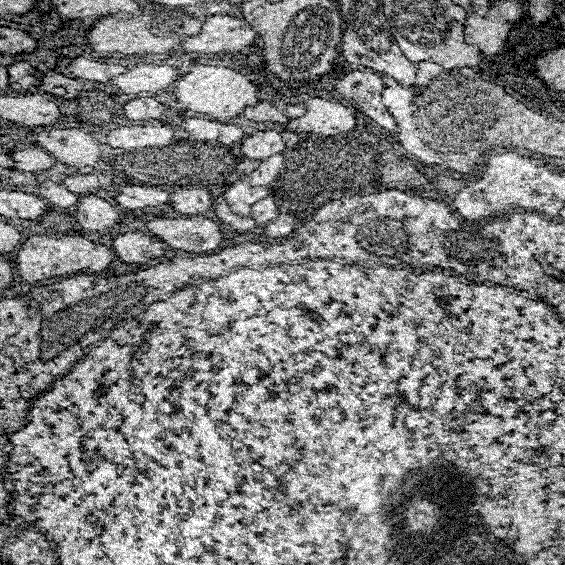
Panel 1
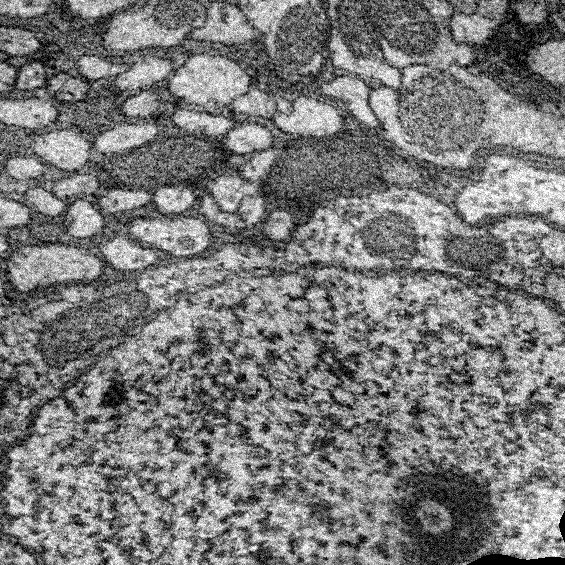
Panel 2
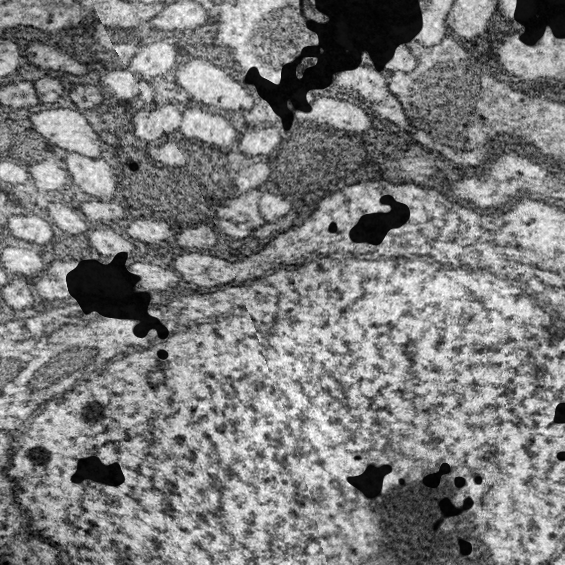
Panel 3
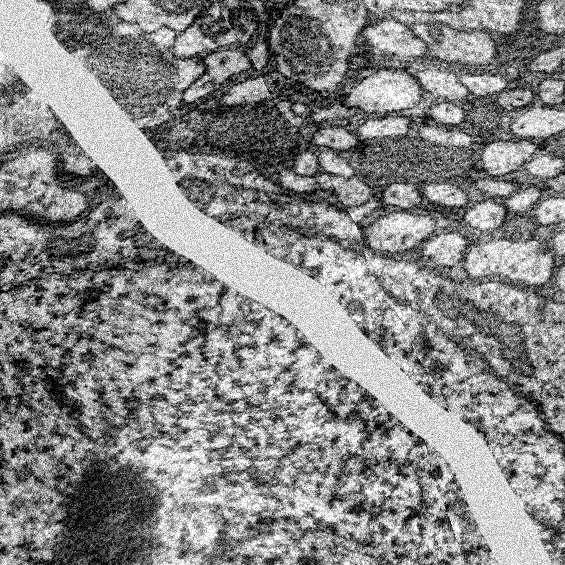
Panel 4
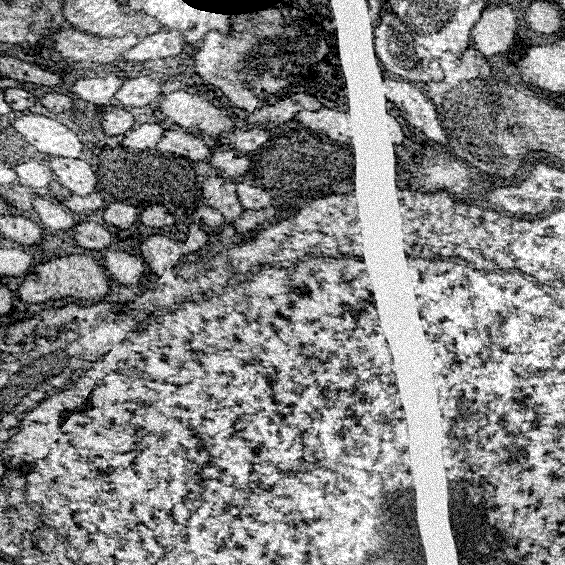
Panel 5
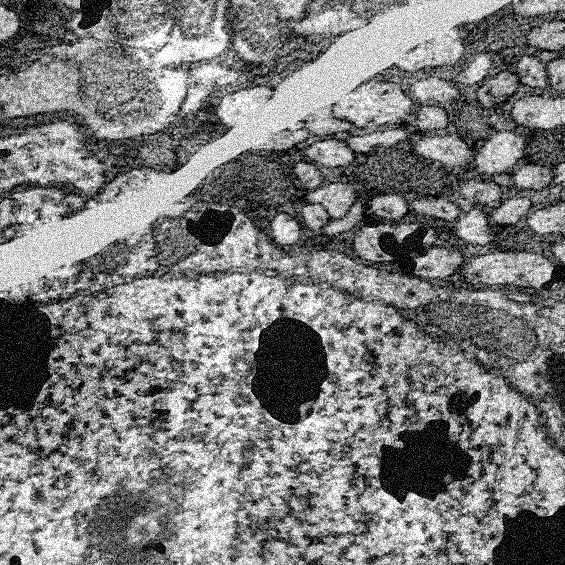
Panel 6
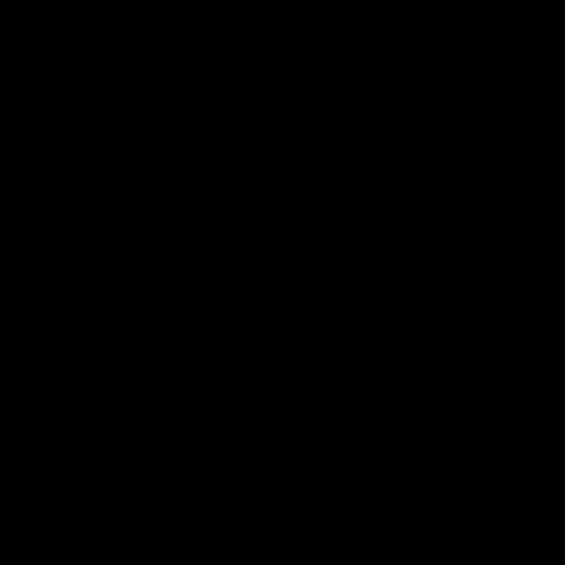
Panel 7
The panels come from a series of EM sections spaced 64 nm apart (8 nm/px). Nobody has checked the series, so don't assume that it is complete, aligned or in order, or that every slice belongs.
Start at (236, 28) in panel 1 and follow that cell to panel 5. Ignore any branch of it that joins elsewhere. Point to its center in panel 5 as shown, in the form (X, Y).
(165, 44)

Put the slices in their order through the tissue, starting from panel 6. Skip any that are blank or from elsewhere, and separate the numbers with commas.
6, 2, 1, 4, 3, 5

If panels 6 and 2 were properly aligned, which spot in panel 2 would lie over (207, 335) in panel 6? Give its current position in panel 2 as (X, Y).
(365, 331)

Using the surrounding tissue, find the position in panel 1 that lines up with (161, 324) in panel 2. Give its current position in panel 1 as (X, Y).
(150, 316)

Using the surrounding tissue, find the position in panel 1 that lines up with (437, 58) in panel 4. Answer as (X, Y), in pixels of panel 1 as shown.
(159, 51)

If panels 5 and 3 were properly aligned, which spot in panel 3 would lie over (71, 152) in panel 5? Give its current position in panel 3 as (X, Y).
(93, 156)

